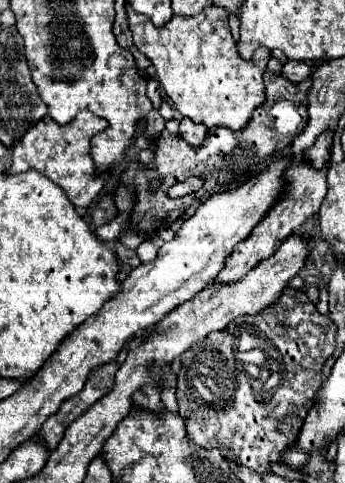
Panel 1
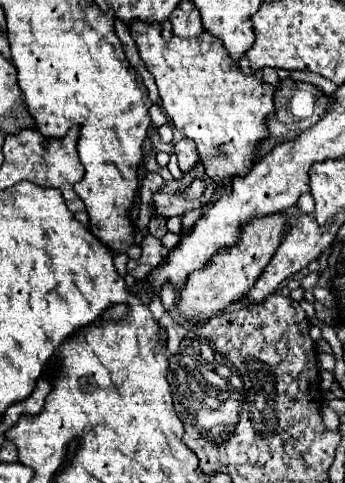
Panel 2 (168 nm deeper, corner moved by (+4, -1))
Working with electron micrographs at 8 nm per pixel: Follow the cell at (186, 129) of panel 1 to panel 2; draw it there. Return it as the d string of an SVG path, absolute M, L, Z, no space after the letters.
M184 138L180 142L176 142L176 156L178 156L178 166L182 172L190 172L194 168L194 164L198 162L198 152L196 152L196 144L192 144L192 140Z

